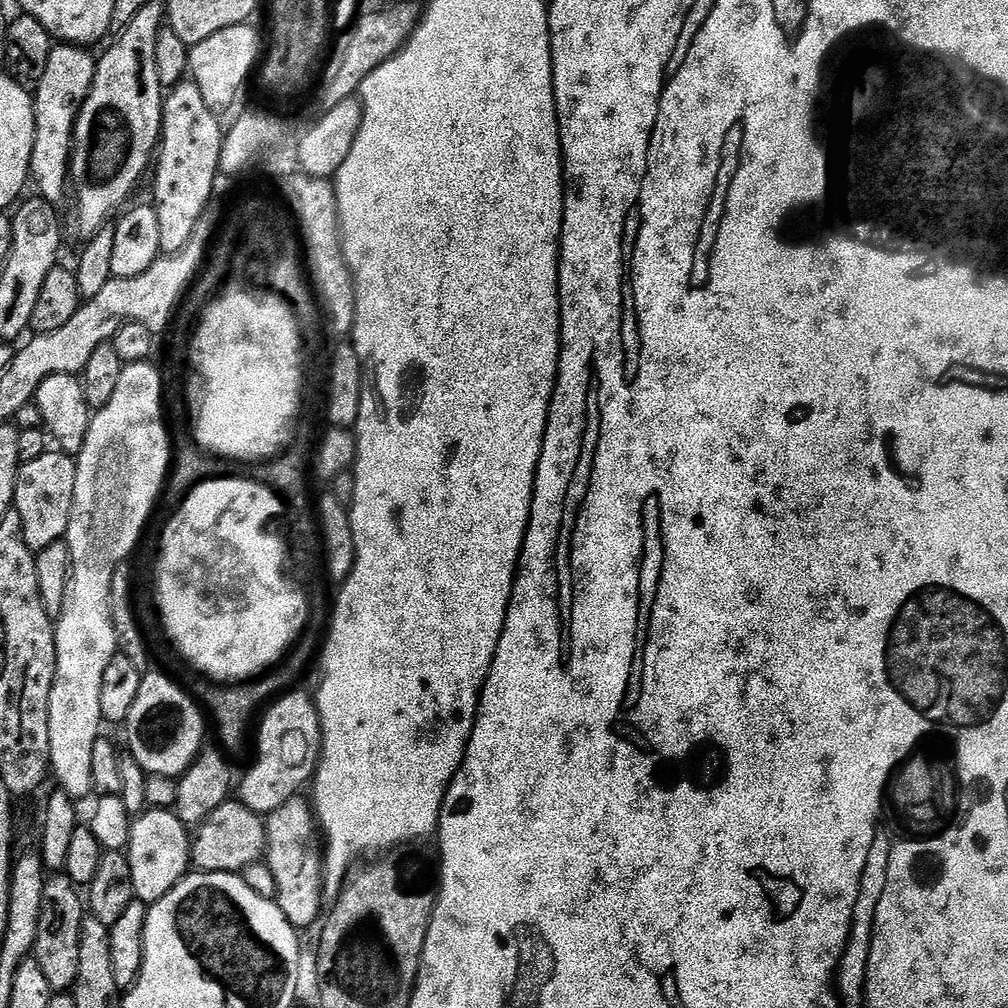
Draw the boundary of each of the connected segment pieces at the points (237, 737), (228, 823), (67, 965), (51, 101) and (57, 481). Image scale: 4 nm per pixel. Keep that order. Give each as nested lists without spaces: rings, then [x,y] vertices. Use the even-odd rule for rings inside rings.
[[[301,643],[299,646],[293,647],[287,659],[275,670],[269,671],[267,674],[251,682],[241,682],[239,684],[229,684],[227,686],[221,686],[216,682],[200,682],[204,684],[197,686],[196,692],[194,691],[195,699],[206,709],[211,723],[212,720],[216,723],[216,732],[220,735],[221,740],[219,743],[223,745],[229,753],[243,750],[244,743],[248,740],[248,731],[250,731],[251,728],[253,731],[254,721],[257,719],[261,709],[273,698],[279,697],[285,690],[291,689],[293,685],[295,685],[292,683],[303,674],[304,667],[307,666],[308,659],[312,656],[311,646],[303,644],[304,643]],[[252,719],[254,719],[253,724]]]
[[[229,798],[191,837],[192,864],[202,872],[243,873],[251,864],[265,859],[268,846],[266,820],[261,813],[250,810],[239,799]]]
[[[56,874],[45,879],[42,898],[42,918],[38,918],[38,938],[34,959],[46,973],[53,993],[64,994],[71,989],[78,978],[78,942],[82,934],[82,922],[86,915],[86,904],[78,893],[77,885],[67,875]]]
[[[57,43],[50,54],[50,62],[46,62],[46,74],[42,74],[42,82],[38,82],[34,93],[36,133],[30,176],[34,184],[36,180],[39,199],[57,206],[63,205],[63,200],[70,196],[72,127],[96,73],[97,57],[88,52],[91,51],[84,46]]]
[[[49,450],[42,458],[34,458],[34,462],[21,464],[18,470],[18,482],[14,486],[14,510],[22,518],[22,530],[26,534],[26,546],[32,552],[46,550],[53,542],[65,539],[70,526],[70,514],[74,510],[74,482],[76,481],[76,462],[69,453]]]

